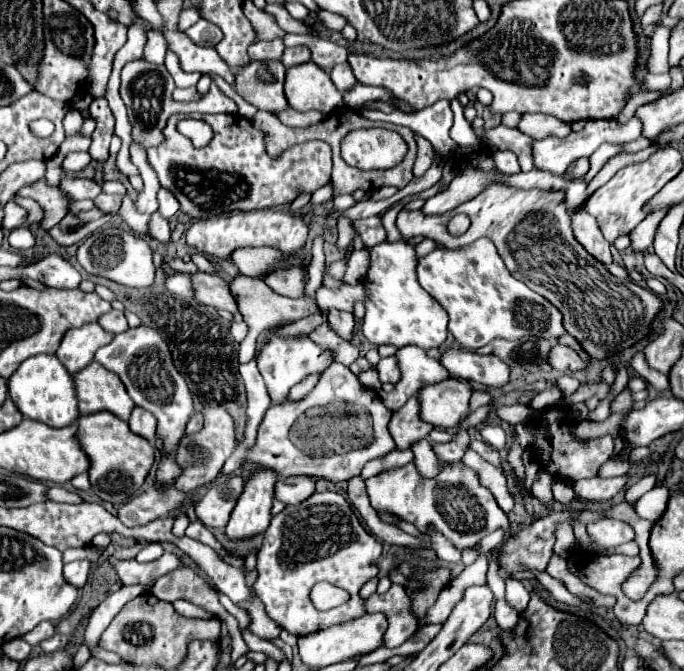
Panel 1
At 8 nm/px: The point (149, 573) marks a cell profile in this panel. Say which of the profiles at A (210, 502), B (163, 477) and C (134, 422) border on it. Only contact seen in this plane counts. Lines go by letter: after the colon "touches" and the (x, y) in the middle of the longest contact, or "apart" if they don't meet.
A: apart
B: apart
C: apart

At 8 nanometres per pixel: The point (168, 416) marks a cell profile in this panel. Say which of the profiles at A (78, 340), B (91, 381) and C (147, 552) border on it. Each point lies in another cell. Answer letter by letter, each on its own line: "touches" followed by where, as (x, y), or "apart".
A: touches (102, 346)
B: touches (119, 380)
C: apart

